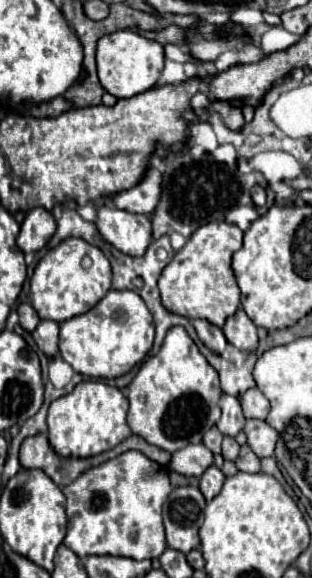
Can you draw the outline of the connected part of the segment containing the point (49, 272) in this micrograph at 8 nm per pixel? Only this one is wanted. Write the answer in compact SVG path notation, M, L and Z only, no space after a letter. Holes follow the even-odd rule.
M66 238L56 248L48 250L30 278L30 302L42 320L64 322L82 312L88 312L110 290L110 262L100 248L82 238ZM90 258L90 262L86 260Z

